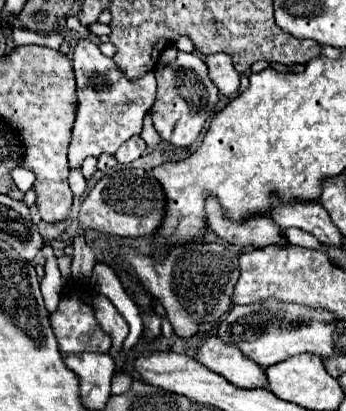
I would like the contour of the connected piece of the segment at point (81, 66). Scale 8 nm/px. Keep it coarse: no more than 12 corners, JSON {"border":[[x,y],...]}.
{"border":[[90,39],[74,49],[68,167],[140,135],[154,73],[126,79]]}

